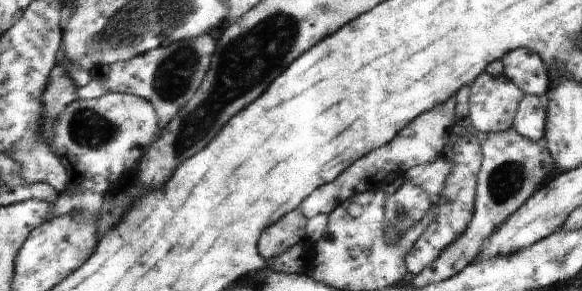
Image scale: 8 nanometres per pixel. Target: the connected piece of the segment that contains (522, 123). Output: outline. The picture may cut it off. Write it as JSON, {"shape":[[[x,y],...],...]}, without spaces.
{"shape":[[[526,94],[519,103],[513,128],[519,133],[519,136],[526,137],[527,140],[543,141],[546,116],[546,106],[543,106],[541,96]]]}

